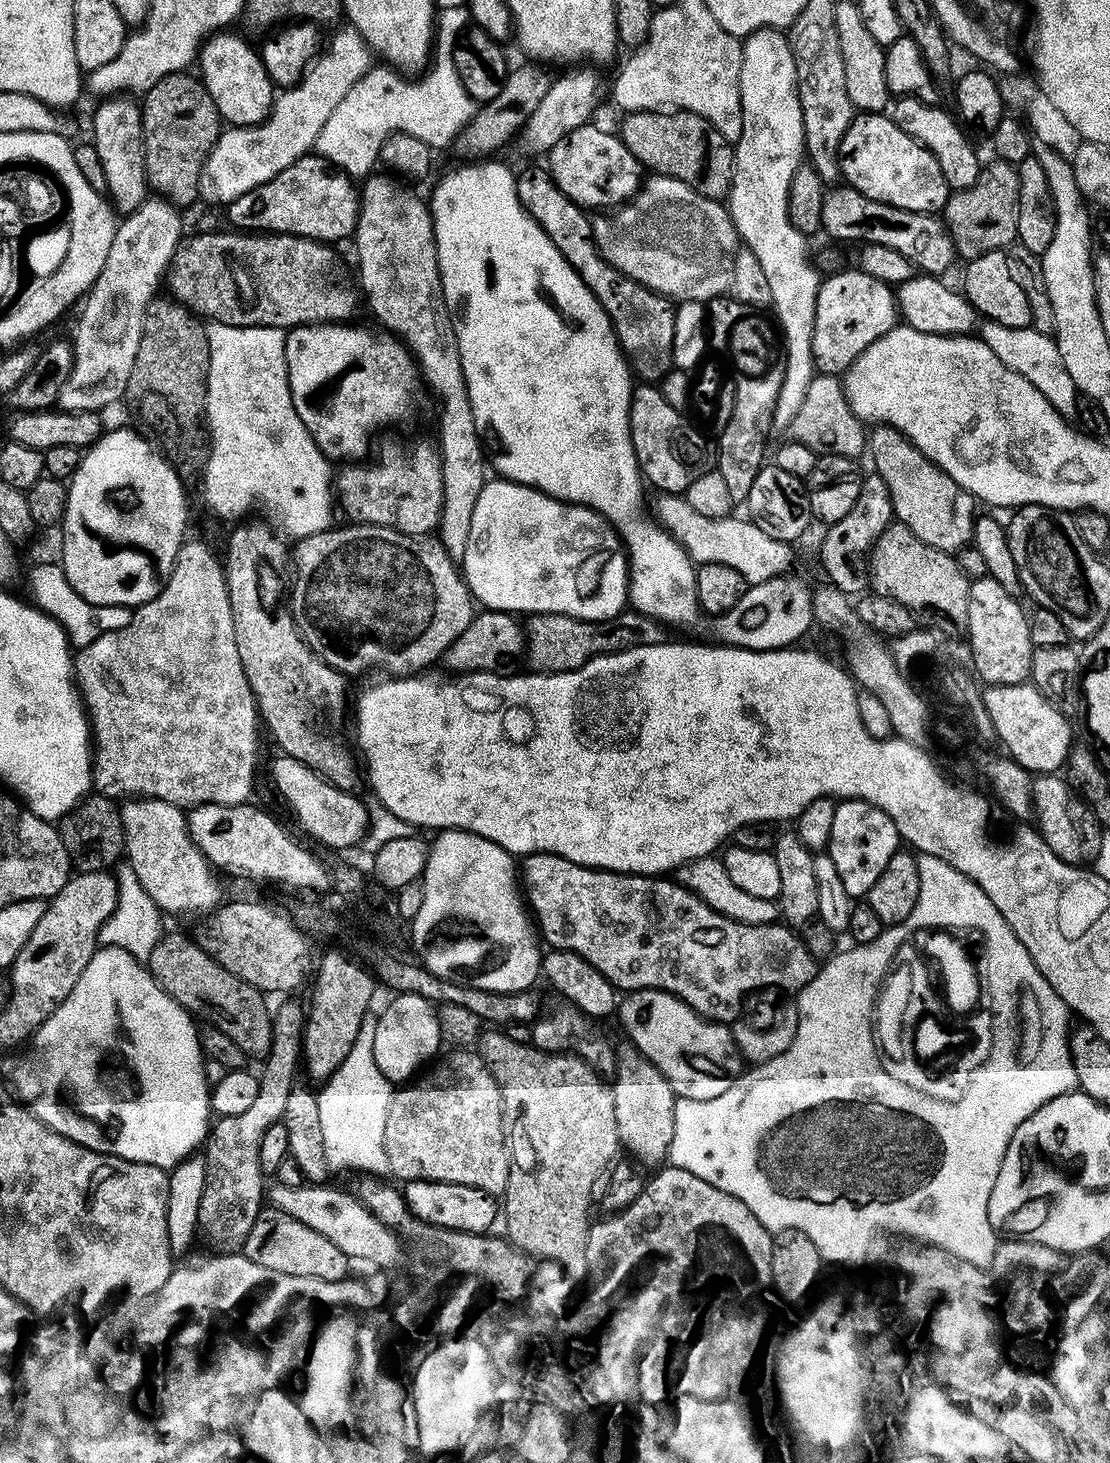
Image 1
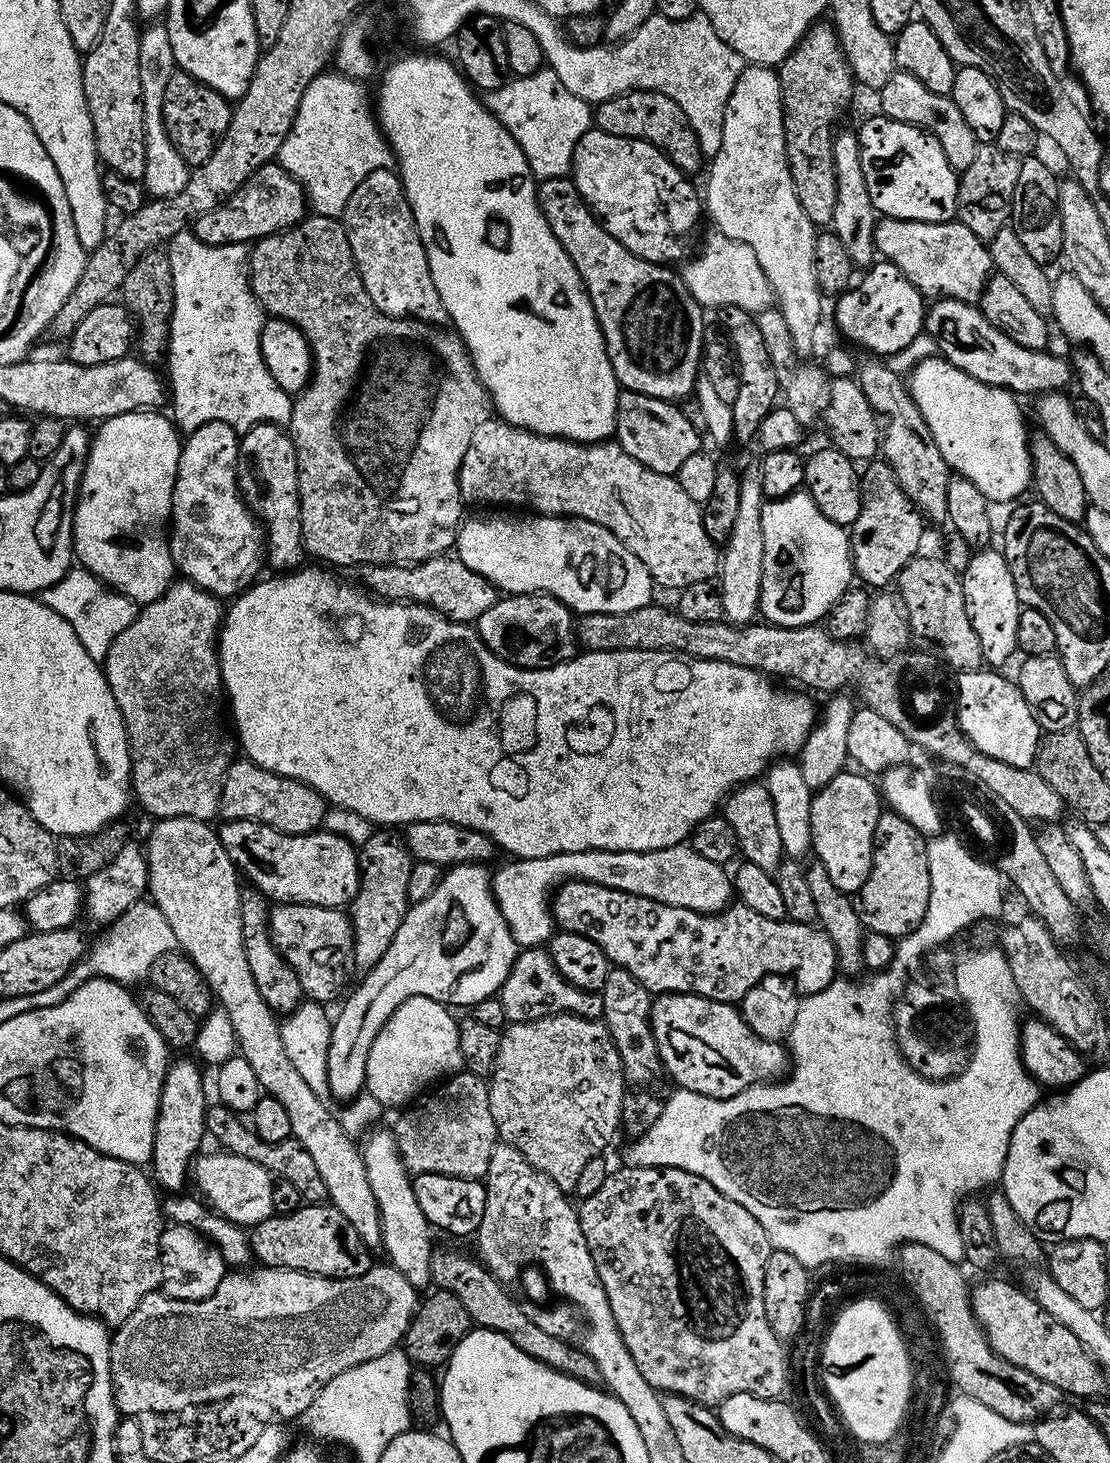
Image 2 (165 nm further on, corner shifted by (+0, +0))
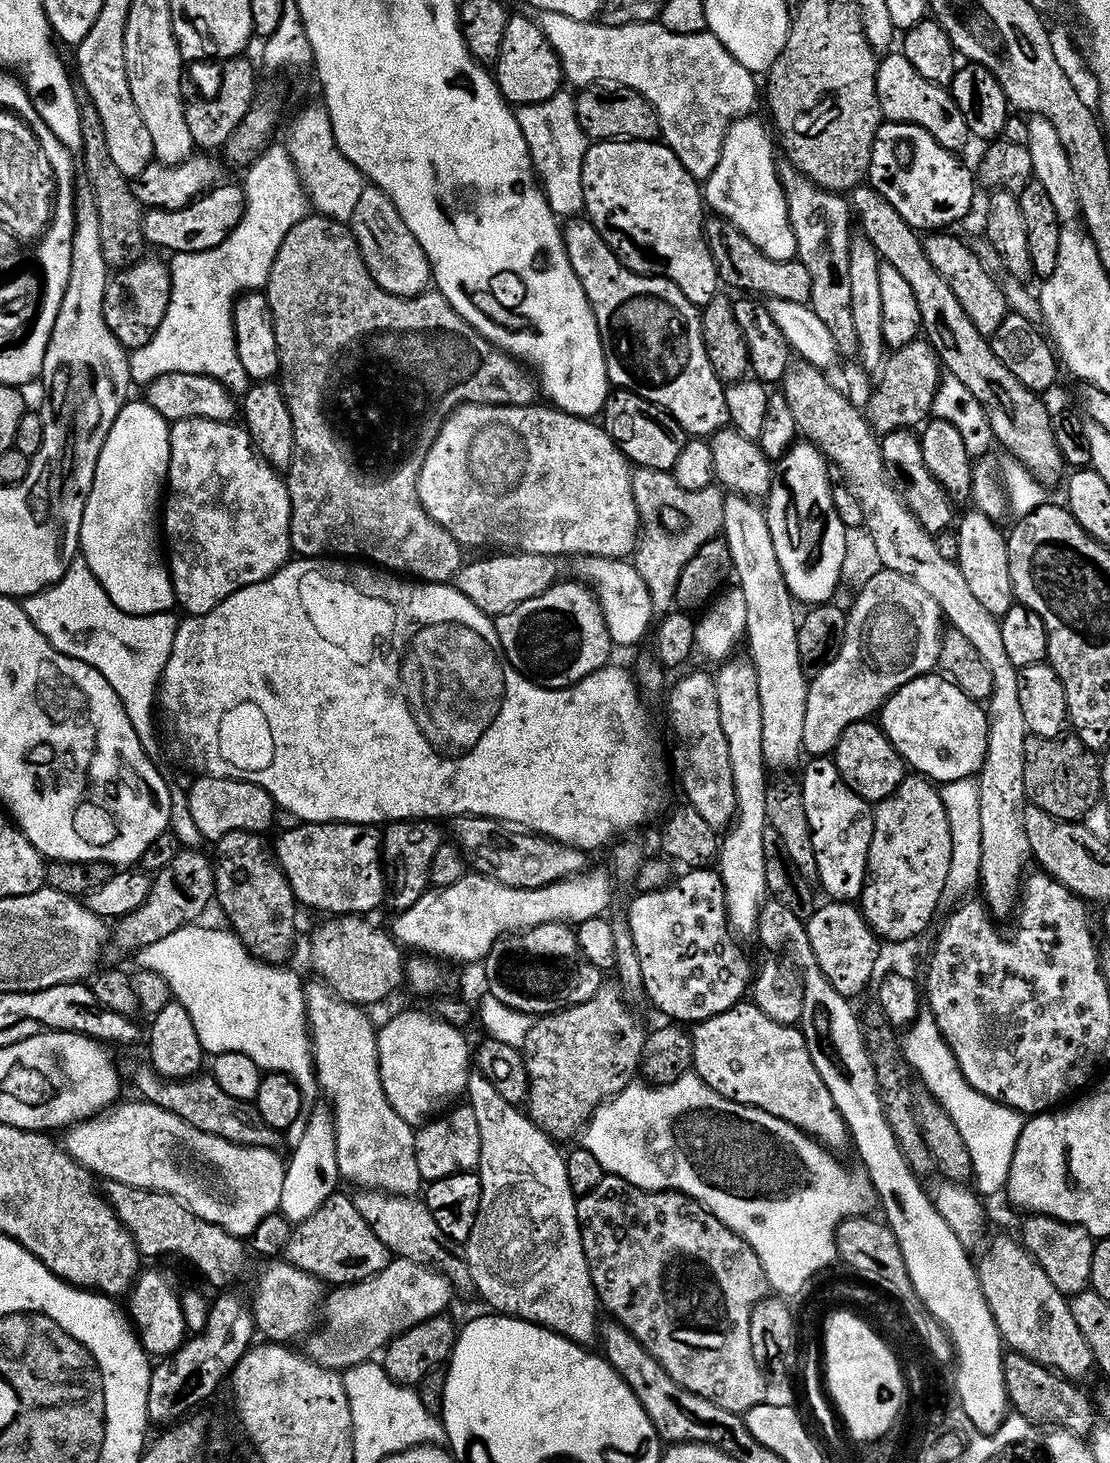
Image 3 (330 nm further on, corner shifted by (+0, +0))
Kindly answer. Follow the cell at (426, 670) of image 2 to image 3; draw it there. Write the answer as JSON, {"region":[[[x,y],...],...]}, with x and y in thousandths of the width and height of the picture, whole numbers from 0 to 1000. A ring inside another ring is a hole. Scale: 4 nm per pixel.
{"region":[[[263,381],[259,386],[254,386],[246,394],[240,395],[232,399],[222,401],[207,409],[204,409],[193,417],[189,417],[181,421],[169,421],[163,423],[159,427],[159,435],[157,442],[153,444],[153,450],[148,456],[148,461],[145,462],[142,468],[142,484],[148,486],[148,498],[146,495],[146,503],[151,505],[151,511],[155,513],[155,517],[159,519],[167,519],[176,527],[180,529],[190,526],[192,528],[198,529],[203,527],[202,522],[206,522],[210,525],[215,532],[223,533],[226,536],[236,537],[245,543],[245,547],[250,553],[260,555],[267,558],[268,561],[279,563],[298,563],[305,562],[307,563],[334,563],[336,565],[346,565],[355,560],[391,560],[395,561],[396,558],[406,559],[408,558],[440,558],[442,560],[453,560],[461,565],[468,565],[469,567],[484,569],[486,571],[494,571],[497,574],[502,574],[507,577],[513,577],[518,580],[532,581],[541,580],[544,576],[547,578],[552,573],[559,570],[576,567],[576,563],[580,563],[583,560],[587,560],[598,552],[598,535],[602,530],[598,528],[598,517],[595,515],[595,509],[591,506],[591,503],[584,500],[584,492],[580,490],[580,484],[577,482],[577,474],[575,472],[574,467],[570,464],[570,460],[564,456],[551,457],[545,455],[540,457],[535,461],[524,463],[521,467],[514,468],[512,470],[490,470],[487,468],[482,468],[476,465],[463,455],[459,455],[457,451],[450,446],[450,440],[446,429],[441,428],[441,422],[420,406],[416,406],[406,398],[386,399],[385,398],[368,398],[359,393],[349,390],[343,390],[339,387],[332,387],[328,384],[304,384],[299,381]]]}

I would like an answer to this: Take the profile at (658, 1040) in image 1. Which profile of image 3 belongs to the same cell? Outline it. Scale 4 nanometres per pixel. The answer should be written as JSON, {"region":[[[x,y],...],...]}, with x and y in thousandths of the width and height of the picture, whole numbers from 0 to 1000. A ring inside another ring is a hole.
{"region":[[[668,685],[650,693],[630,697],[623,701],[622,706],[624,714],[623,729],[626,735],[631,735],[636,742],[640,742],[640,745],[650,748],[650,751],[686,757],[690,759],[690,761],[697,761],[712,767],[747,786],[754,786],[760,781],[765,781],[765,772],[760,768],[758,758],[753,756],[740,734],[734,731],[726,710],[720,702],[697,699],[697,696],[690,696],[690,693],[686,693],[681,686]]]}

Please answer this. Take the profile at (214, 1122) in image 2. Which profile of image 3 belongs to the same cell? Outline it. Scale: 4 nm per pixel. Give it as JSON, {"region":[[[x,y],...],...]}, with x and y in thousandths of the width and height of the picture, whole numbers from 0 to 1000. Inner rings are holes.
{"region":[[[130,729],[120,734],[119,741],[123,743],[122,748],[125,751],[160,761],[160,764],[171,767],[171,770],[186,775],[204,778],[204,781],[223,785],[241,785],[246,781],[247,772],[236,767],[236,761],[232,761],[230,754],[204,748],[204,745],[200,745],[200,742],[196,742],[189,734],[169,735],[167,738],[151,738],[143,735],[136,729]]]}

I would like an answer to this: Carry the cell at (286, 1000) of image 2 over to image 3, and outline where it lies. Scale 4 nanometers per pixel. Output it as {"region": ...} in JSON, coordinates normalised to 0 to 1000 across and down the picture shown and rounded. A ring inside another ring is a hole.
{"region":[[[207,567],[207,570],[200,570],[200,573],[193,575],[195,585],[190,586],[193,595],[194,620],[202,623],[205,634],[213,638],[222,649],[227,653],[239,656],[241,659],[256,660],[263,653],[263,647],[267,645],[267,623],[268,619],[265,608],[261,608],[261,603],[258,597],[249,590],[246,578],[238,575],[239,572],[232,569],[222,567]]]}

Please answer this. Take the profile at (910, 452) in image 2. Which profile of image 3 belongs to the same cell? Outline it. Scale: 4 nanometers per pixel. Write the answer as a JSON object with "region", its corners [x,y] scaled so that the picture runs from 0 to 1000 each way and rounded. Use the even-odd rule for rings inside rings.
{"region":[[[704,111],[699,116],[705,130],[708,133],[709,146],[715,157],[718,177],[726,182],[731,189],[729,209],[751,230],[758,244],[773,242],[772,228],[766,210],[766,174],[768,144],[765,137],[758,132],[738,129],[726,119],[714,112]]]}

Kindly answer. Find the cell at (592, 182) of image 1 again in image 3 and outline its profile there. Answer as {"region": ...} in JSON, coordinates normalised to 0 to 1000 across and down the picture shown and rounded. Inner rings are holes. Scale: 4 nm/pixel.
{"region":[[[565,94],[531,98],[524,111],[524,135],[531,152],[565,183],[577,189],[595,189],[607,193],[607,195],[629,209],[639,208],[646,202],[648,197],[645,196],[650,196],[650,192],[638,166],[634,165],[636,140],[632,129],[601,98]]]}

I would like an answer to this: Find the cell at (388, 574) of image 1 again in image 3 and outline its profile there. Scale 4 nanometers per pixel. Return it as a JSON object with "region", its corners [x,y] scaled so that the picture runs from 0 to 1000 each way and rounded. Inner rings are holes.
{"region":[[[454,376],[450,379],[436,379],[433,383],[425,383],[415,385],[409,394],[409,401],[431,417],[434,417],[441,422],[446,422],[463,417],[474,409],[481,409],[488,406],[496,399],[502,398],[505,391],[502,381],[489,380],[480,377],[467,377],[464,376]]]}

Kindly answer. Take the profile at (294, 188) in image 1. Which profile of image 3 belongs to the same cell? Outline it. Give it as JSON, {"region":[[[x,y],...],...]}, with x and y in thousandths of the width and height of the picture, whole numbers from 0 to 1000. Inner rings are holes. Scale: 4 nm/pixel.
{"region":[[[195,125],[179,133],[166,142],[150,144],[134,142],[128,149],[128,160],[131,167],[152,170],[152,173],[181,172],[196,168],[214,154],[220,146],[220,130],[215,125]]]}

